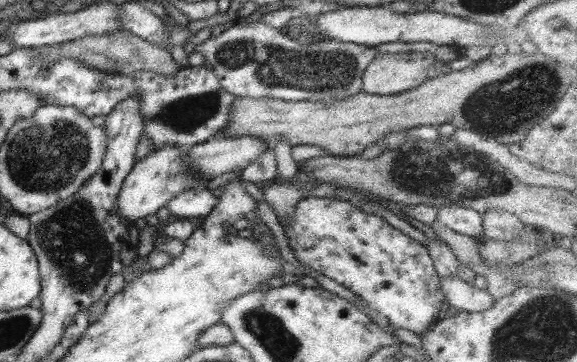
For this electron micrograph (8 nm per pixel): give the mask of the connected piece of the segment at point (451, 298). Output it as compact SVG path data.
M455 276L442 278L439 283L445 306L455 307L458 311L481 312L494 304L494 299L485 289L471 286Z

